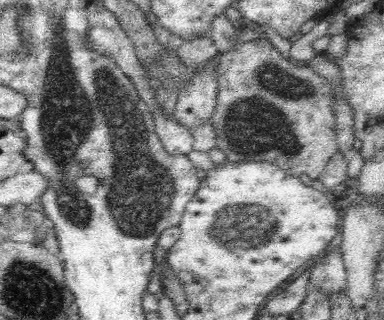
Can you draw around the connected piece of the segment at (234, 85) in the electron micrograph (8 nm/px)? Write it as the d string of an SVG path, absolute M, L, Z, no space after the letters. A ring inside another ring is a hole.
M255 38L242 42L235 46L235 48L227 52L220 53L220 62L217 76L217 96L216 105L213 109L210 122L217 133L216 147L222 150L226 156L227 161L265 161L279 165L281 169L299 177L300 174L307 174L313 180L320 180L320 174L323 172L327 160L337 154L339 147L337 146L337 125L335 125L335 113L333 113L333 87L331 83L325 81L321 76L318 76L311 68L296 68L295 62L291 59L285 59L281 53L273 47L270 41L265 38Z

